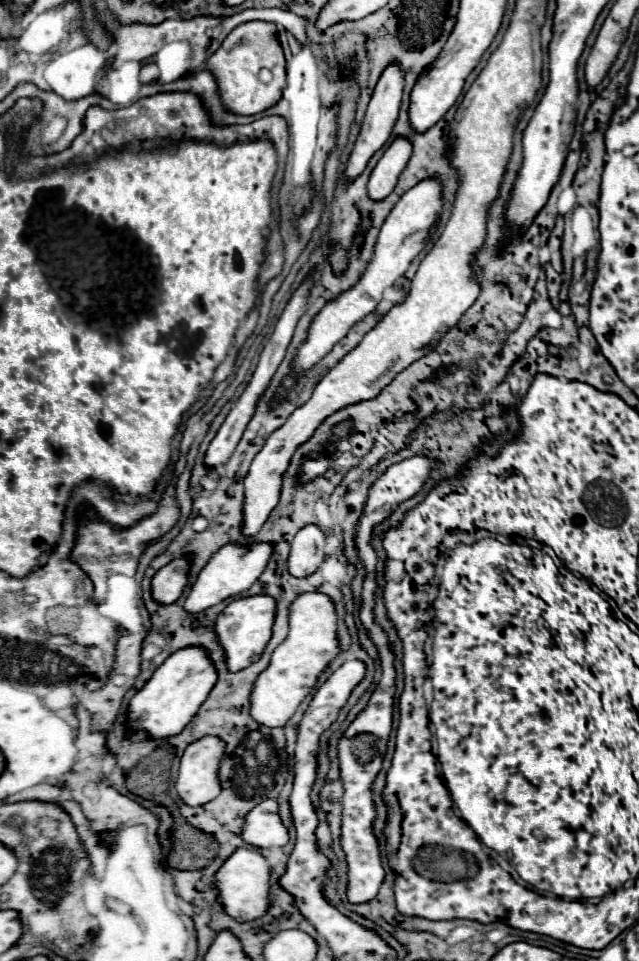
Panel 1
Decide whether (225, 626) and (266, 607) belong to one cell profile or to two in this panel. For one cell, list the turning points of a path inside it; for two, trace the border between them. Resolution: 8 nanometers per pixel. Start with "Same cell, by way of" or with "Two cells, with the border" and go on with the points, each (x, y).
Same cell, by way of (263, 607)

